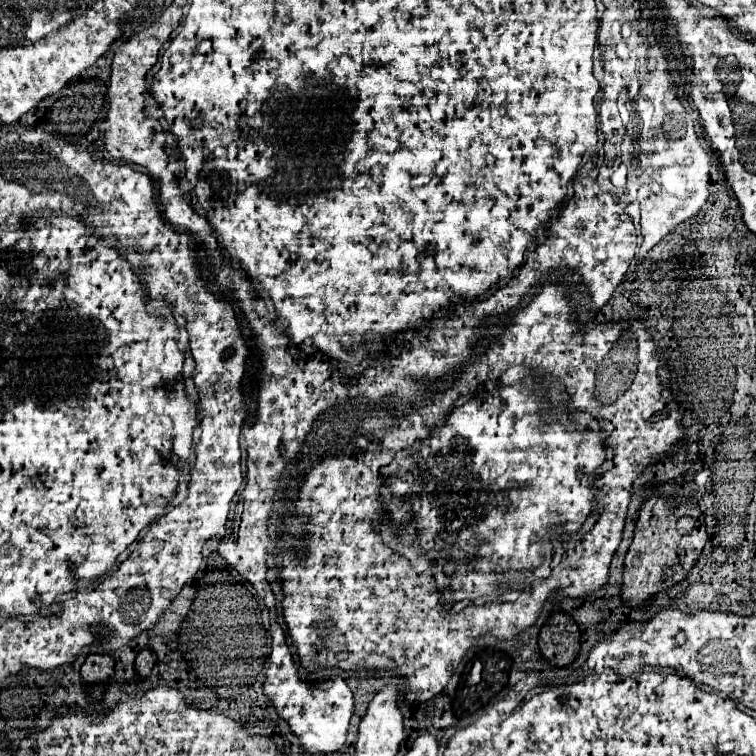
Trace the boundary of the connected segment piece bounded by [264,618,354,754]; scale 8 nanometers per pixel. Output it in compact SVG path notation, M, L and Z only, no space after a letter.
M272 618L272 652L270 652L270 668L264 680L264 694L276 706L278 714L288 722L290 730L300 738L300 744L316 754L316 752L336 752L346 744L348 722L354 710L354 694L348 682L340 676L334 680L322 680L314 686L298 678L298 666L290 654L286 644L286 632L278 624L278 618Z

